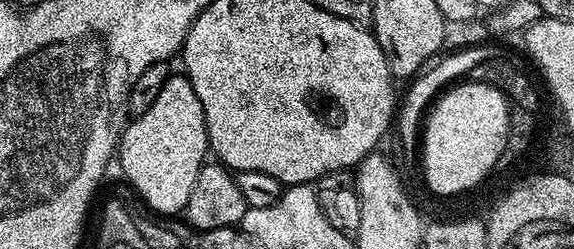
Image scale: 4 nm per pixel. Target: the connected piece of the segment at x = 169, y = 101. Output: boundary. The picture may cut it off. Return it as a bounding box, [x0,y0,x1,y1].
[119,74,209,216]

